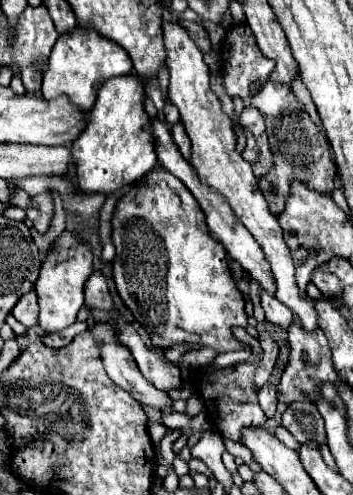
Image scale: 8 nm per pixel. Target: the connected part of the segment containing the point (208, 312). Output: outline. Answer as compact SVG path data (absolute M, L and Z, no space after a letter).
M154 168L152 172L148 172L142 182L138 182L138 186L132 188L132 196L134 198L120 198L118 204L116 204L116 210L114 210L114 218L112 218L112 240L114 240L114 246L116 246L116 258L114 258L114 282L116 282L116 290L118 294L122 296L124 304L134 312L136 320L146 328L146 332L150 334L152 342L156 348L172 348L180 342L186 342L186 344L192 344L194 348L214 348L216 352L228 352L228 350L236 350L240 348L240 342L232 336L232 326L242 326L246 328L246 322L248 322L248 316L246 316L246 310L244 310L244 296L240 294L240 290L236 288L234 280L232 280L232 274L230 274L230 268L228 268L228 256L226 256L226 250L220 242L216 242L210 234L208 234L208 226L206 226L206 220L204 220L204 214L198 206L198 202L194 200L194 196L190 194L190 190L176 178L172 176L168 170L164 168Z

